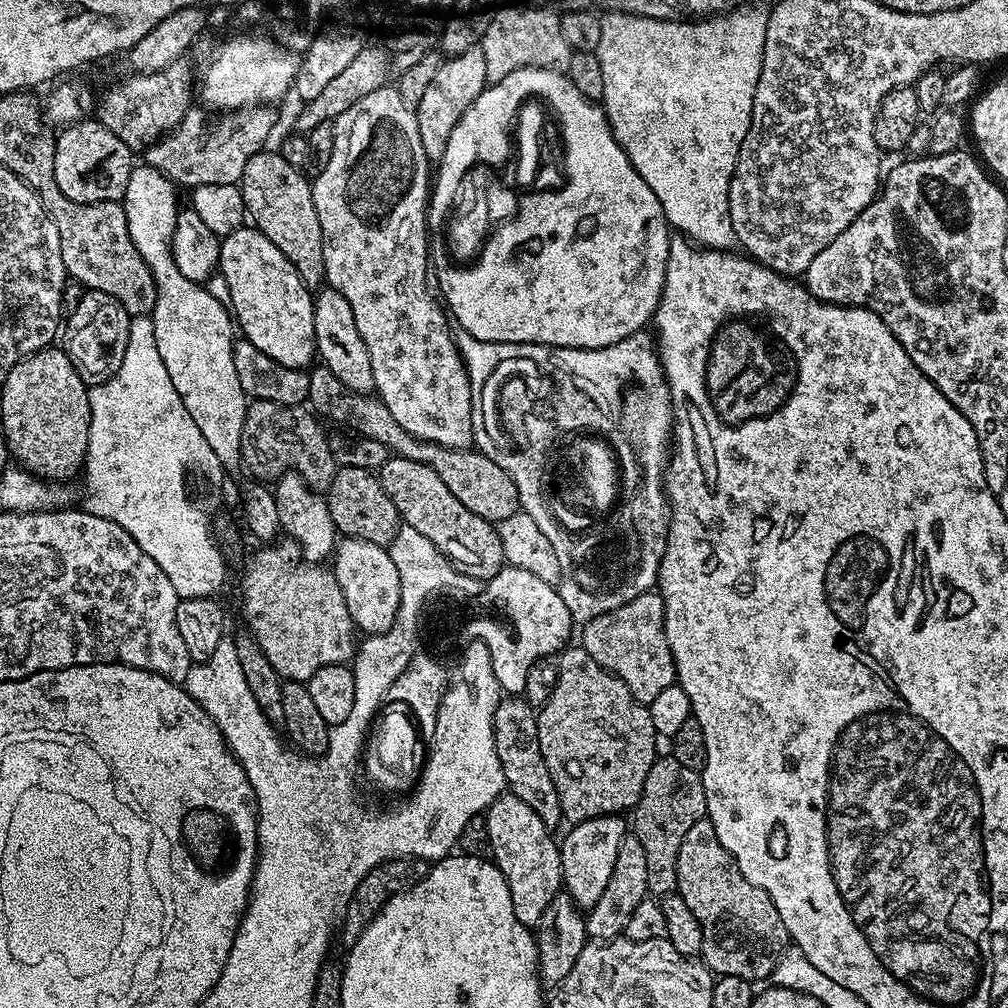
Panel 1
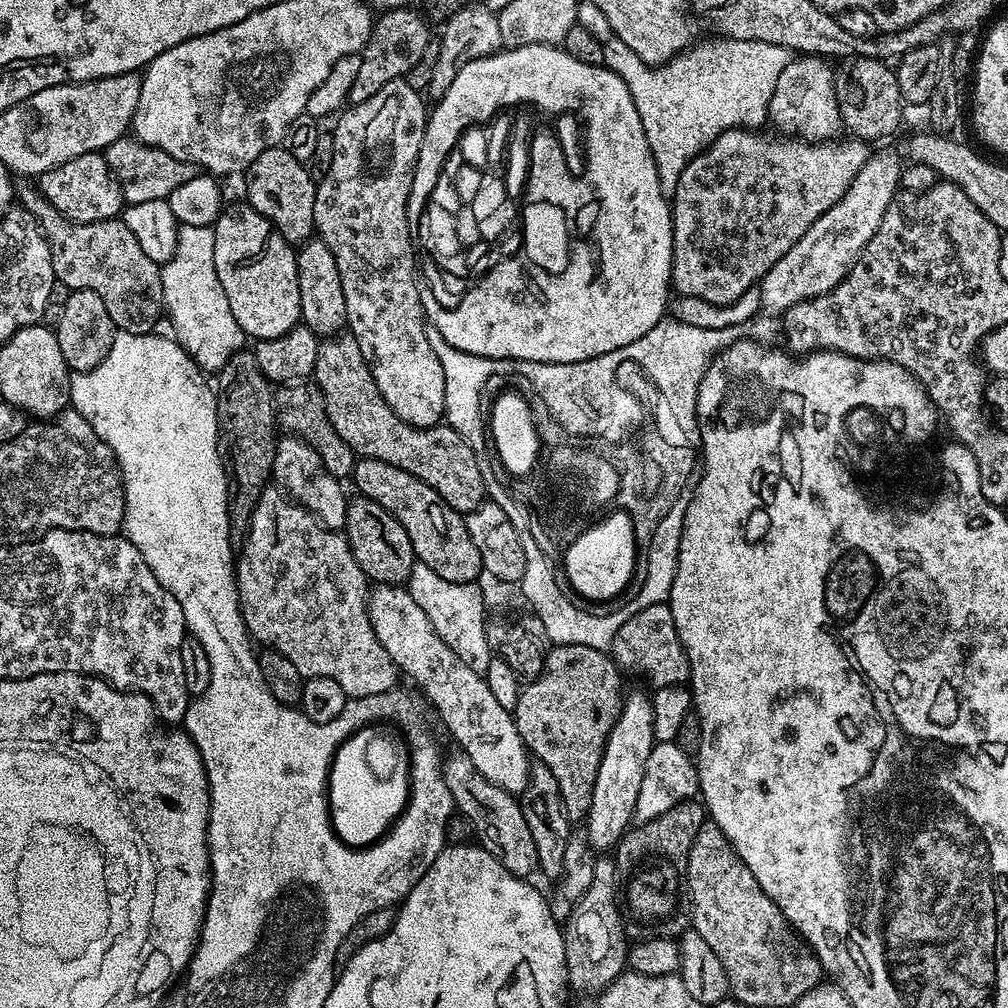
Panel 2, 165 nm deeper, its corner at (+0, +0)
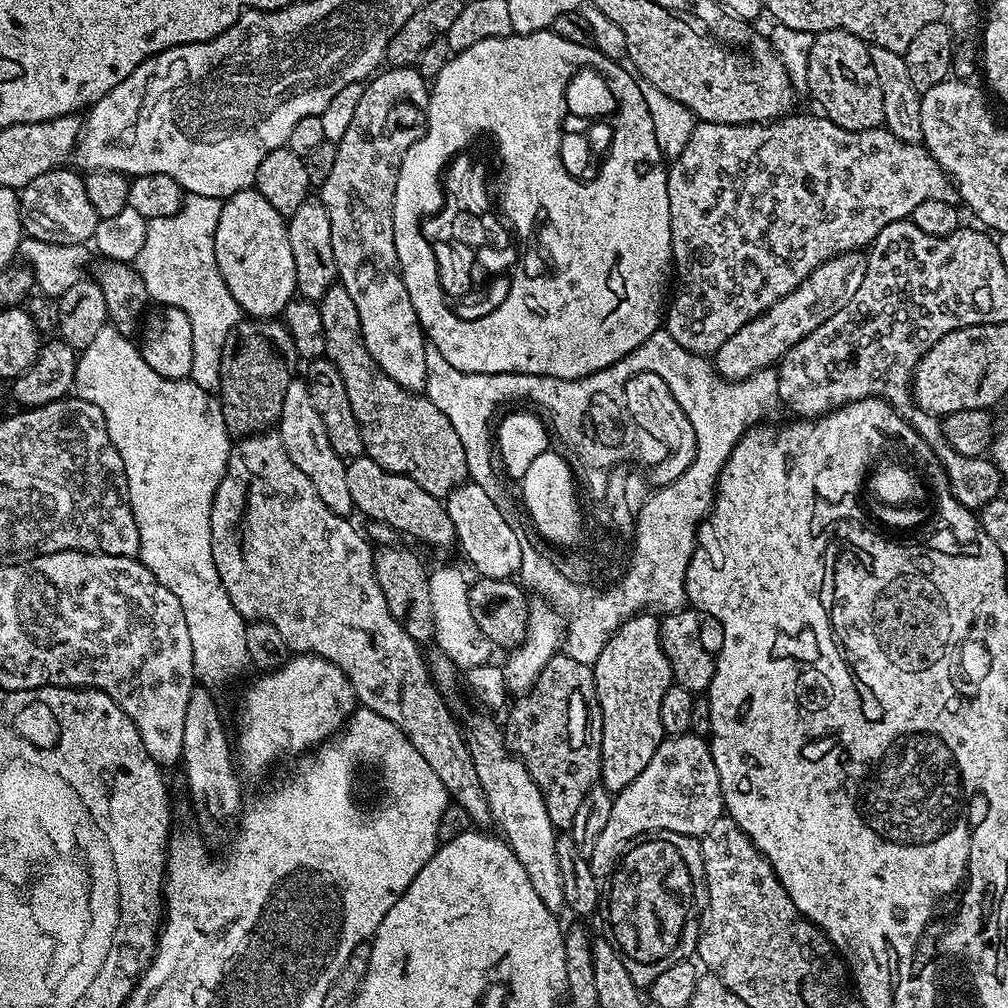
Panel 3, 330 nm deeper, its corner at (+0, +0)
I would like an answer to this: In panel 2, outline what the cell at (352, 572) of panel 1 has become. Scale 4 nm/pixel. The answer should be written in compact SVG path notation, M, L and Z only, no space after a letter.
M376 584L368 594L368 613L378 634L378 642L382 642L382 650L390 654L403 675L405 672L424 691L425 698L436 707L445 730L456 739L455 747L465 752L470 762L474 762L478 774L482 774L482 778L494 782L494 786L502 790L513 794L523 793L528 787L530 753L518 734L515 715L508 712L506 706L501 706L498 698L494 698L487 679L481 673L470 670L468 662L438 635L430 618L426 618L426 610L422 610L422 606L414 602L407 587L399 584Z

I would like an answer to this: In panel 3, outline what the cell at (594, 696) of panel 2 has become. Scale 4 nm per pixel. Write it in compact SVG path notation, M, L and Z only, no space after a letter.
M557 654L546 662L542 674L530 691L523 693L512 709L508 721L503 721L504 743L512 754L526 766L530 778L538 786L546 802L546 814L557 830L571 829L574 813L586 798L589 790L597 787L600 778L600 755L602 754L602 710L596 693L596 673L593 665L574 662L574 658Z

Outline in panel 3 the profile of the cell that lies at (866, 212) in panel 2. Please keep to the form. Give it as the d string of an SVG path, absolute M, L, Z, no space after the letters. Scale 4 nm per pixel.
M861 251L845 252L820 264L790 294L783 296L774 306L756 319L752 319L737 334L732 334L714 354L714 367L723 379L739 381L762 368L771 367L782 360L785 353L812 333L827 318L854 296L862 284L867 268L867 255Z

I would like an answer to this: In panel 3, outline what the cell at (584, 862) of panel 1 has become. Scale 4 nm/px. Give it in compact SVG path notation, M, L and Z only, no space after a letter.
M651 611L630 617L602 646L594 665L596 693L602 710L602 754L599 783L615 794L626 790L646 770L654 750L664 741L662 694L674 683L672 667L662 650L660 620Z

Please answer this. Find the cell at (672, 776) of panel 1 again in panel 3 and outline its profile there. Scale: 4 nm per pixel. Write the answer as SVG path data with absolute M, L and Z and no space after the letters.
M670 830L650 832L623 849L610 877L612 889L607 889L606 906L610 908L614 942L631 961L637 988L647 989L666 966L695 953L702 931L702 916L696 913L696 884L698 888L703 878L702 850L695 836Z

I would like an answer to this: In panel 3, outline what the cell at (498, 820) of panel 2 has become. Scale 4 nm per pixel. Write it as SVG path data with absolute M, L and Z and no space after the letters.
M275 431L257 432L255 436L237 439L233 443L232 453L228 456L228 469L224 471L222 482L218 482L218 490L214 494L214 502L210 510L210 546L214 566L218 570L218 578L226 590L226 594L230 594L230 602L234 602L234 610L238 610L238 614L242 614L245 621L265 620L270 622L270 626L274 626L274 630L282 633L282 642L286 642L286 646L293 653L317 656L338 666L338 670L342 670L342 674L346 674L352 691L356 693L357 701L363 707L374 710L374 714L382 714L382 718L390 718L390 722L394 722L407 734L414 750L418 750L418 754L422 754L422 758L426 758L426 762L430 762L430 770L434 770L434 774L438 774L438 779L442 781L442 786L446 786L451 803L455 807L457 804L476 823L473 825L491 825L492 811L486 802L482 782L478 782L478 770L474 770L474 762L470 758L470 750L462 735L462 728L460 732L451 710L448 709L447 702L440 697L441 689L434 683L429 665L426 660L424 664L423 656L416 649L419 648L417 641L412 640L410 634L406 634L403 626L390 614L390 606L386 606L386 597L382 595L382 590L378 586L374 574L373 545L366 539L363 531L356 532L352 522L347 516L334 514L334 510L330 510L330 506L326 506L326 502L322 502L322 498L318 498L310 478L306 478L306 474L302 474L302 470L298 470L298 466L294 466L294 462L290 462L290 454L286 454L286 446L282 446L282 438Z

